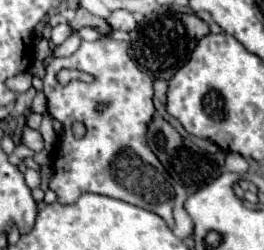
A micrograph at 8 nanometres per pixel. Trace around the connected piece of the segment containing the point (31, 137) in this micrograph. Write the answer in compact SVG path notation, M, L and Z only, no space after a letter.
M24 126L24 130L22 130L22 142L24 142L28 148L32 148L34 152L40 152L40 150L44 148L44 142L42 142L40 132L38 132L38 130L32 130L30 126Z

